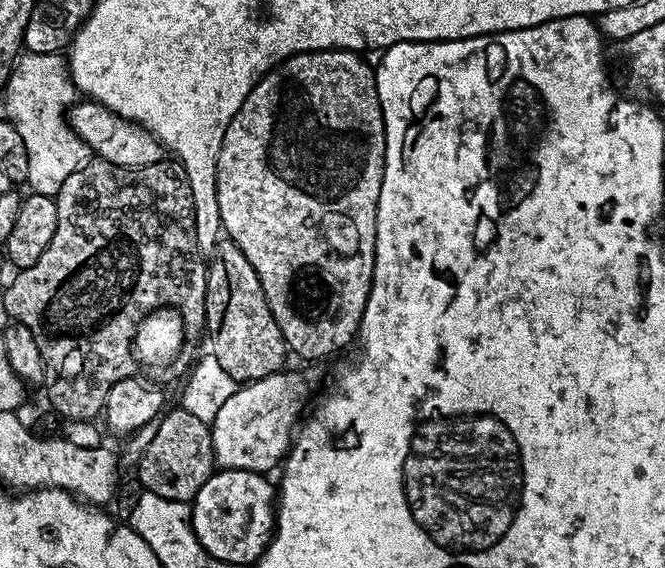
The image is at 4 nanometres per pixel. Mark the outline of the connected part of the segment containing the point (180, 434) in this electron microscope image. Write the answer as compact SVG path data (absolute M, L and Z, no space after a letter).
M181 406L169 410L160 418L161 425L158 434L146 447L140 464L134 469L134 476L140 479L140 488L146 492L153 492L170 501L191 503L198 494L198 490L215 471L213 458L212 431L209 423L199 420Z

